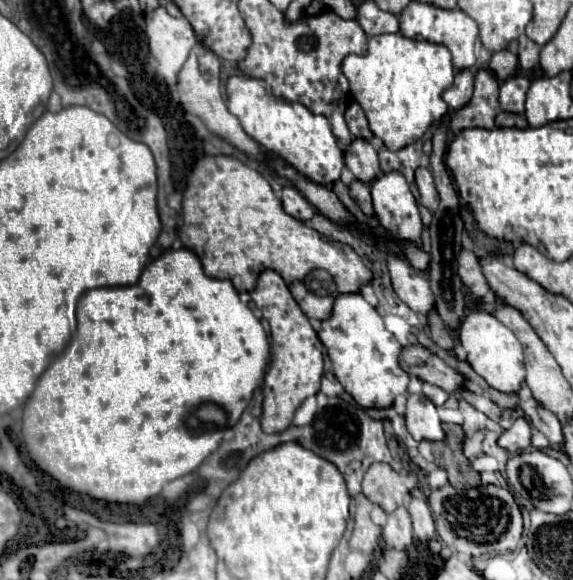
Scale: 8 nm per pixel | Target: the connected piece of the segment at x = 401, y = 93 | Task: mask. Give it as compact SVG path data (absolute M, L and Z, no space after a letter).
M398 32L396 34L380 34L380 36L370 38L368 54L346 56L342 62L342 70L350 82L352 98L360 104L360 108L364 110L364 114L370 122L372 134L376 138L380 138L384 142L384 146L392 152L416 142L418 138L422 138L424 132L432 126L432 122L440 120L448 110L446 102L442 100L442 92L452 86L454 68L450 62L450 52L442 44L410 40Z

